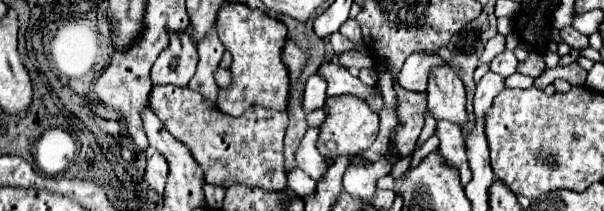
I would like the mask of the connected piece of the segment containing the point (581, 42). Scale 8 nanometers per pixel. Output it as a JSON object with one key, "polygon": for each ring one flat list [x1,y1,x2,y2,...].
{"polygon":[[564,26,564,28,560,28,560,36,562,36,562,40,564,40,568,46,572,46,572,48,576,48,576,50,588,46,588,36,580,34,580,32,574,30,572,26]]}

